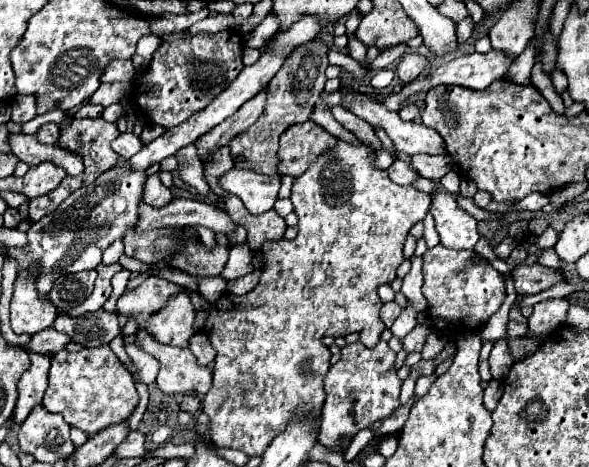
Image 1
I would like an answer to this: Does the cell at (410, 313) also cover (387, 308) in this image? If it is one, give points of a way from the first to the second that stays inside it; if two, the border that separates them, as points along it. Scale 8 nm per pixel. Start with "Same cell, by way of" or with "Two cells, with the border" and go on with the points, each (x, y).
Two cells, with the border (389, 328), (394, 324), (394, 321), (400, 316), (402, 309)

